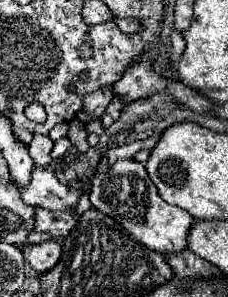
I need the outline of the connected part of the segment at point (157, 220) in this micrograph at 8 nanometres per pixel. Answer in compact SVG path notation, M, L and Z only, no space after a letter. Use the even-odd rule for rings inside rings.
M120 159L106 173L94 175L90 181L90 201L92 207L116 219L128 233L132 233L140 243L154 251L176 253L186 247L188 229L194 223L192 215L184 209L168 205L158 195L158 189L150 181L144 165L134 159Z

